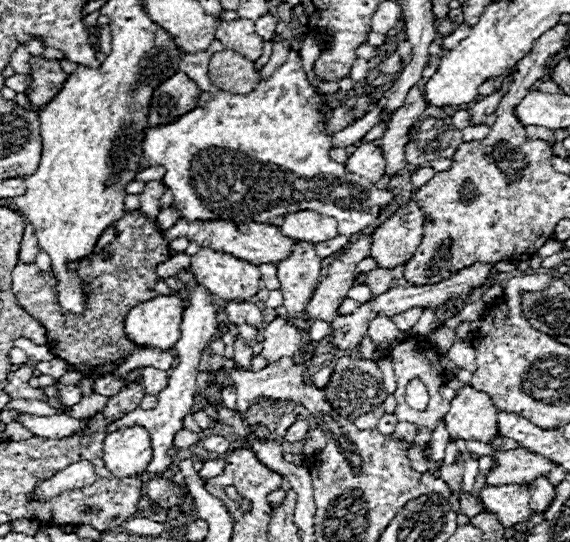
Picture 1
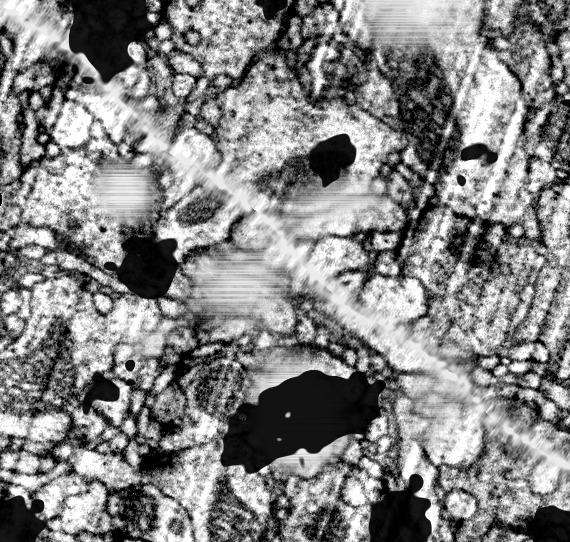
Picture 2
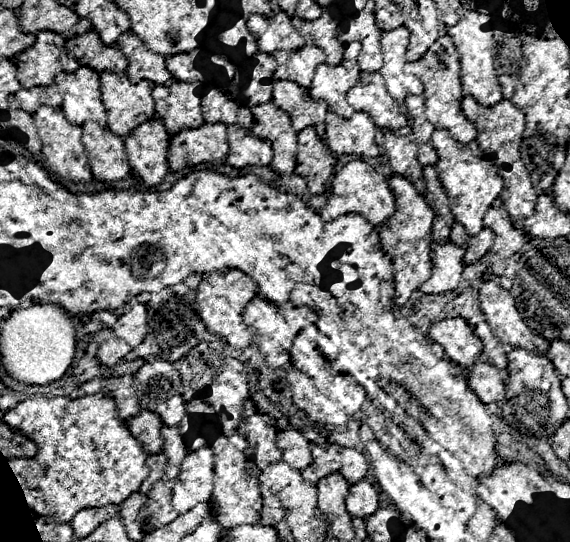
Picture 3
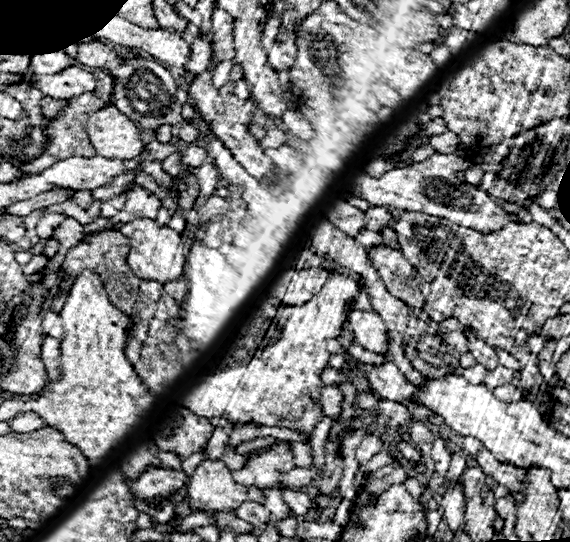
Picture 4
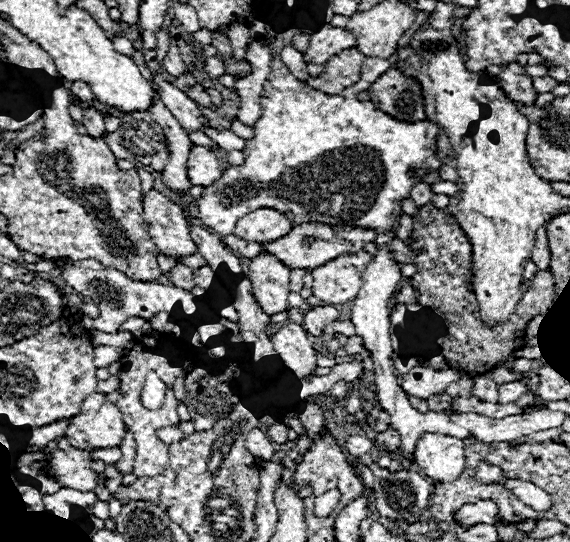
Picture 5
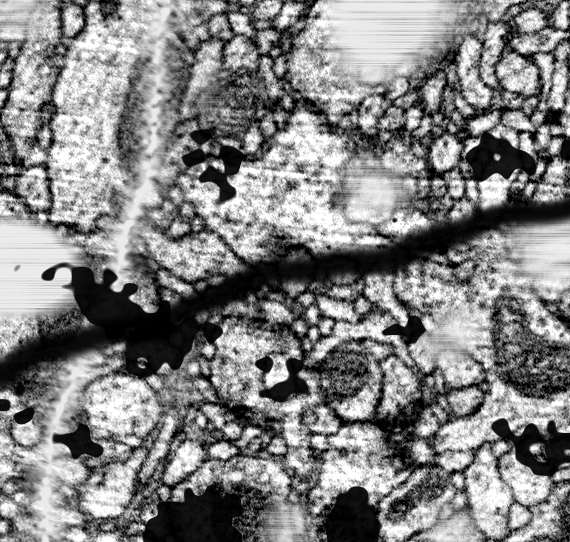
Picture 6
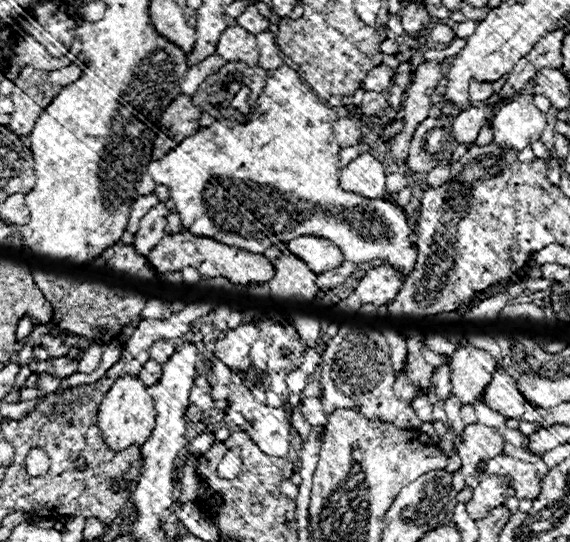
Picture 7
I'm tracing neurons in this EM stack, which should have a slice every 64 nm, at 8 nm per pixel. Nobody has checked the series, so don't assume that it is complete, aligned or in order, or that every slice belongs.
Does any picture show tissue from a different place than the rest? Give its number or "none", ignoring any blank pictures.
3

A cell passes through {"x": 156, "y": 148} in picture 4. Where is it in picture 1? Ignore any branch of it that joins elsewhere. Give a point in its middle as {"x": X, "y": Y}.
{"x": 183, "y": 439}

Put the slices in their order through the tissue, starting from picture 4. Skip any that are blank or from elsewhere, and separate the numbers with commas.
4, 5, 1, 7, 2, 6

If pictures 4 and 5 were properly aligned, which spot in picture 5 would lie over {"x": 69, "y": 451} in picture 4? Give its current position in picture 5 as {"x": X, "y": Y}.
{"x": 538, "y": 159}

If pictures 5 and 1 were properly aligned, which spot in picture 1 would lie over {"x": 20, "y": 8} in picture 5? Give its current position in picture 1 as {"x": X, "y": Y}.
{"x": 549, "y": 8}

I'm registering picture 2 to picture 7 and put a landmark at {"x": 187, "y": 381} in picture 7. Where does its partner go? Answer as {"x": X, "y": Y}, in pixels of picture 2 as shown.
{"x": 394, "y": 415}

